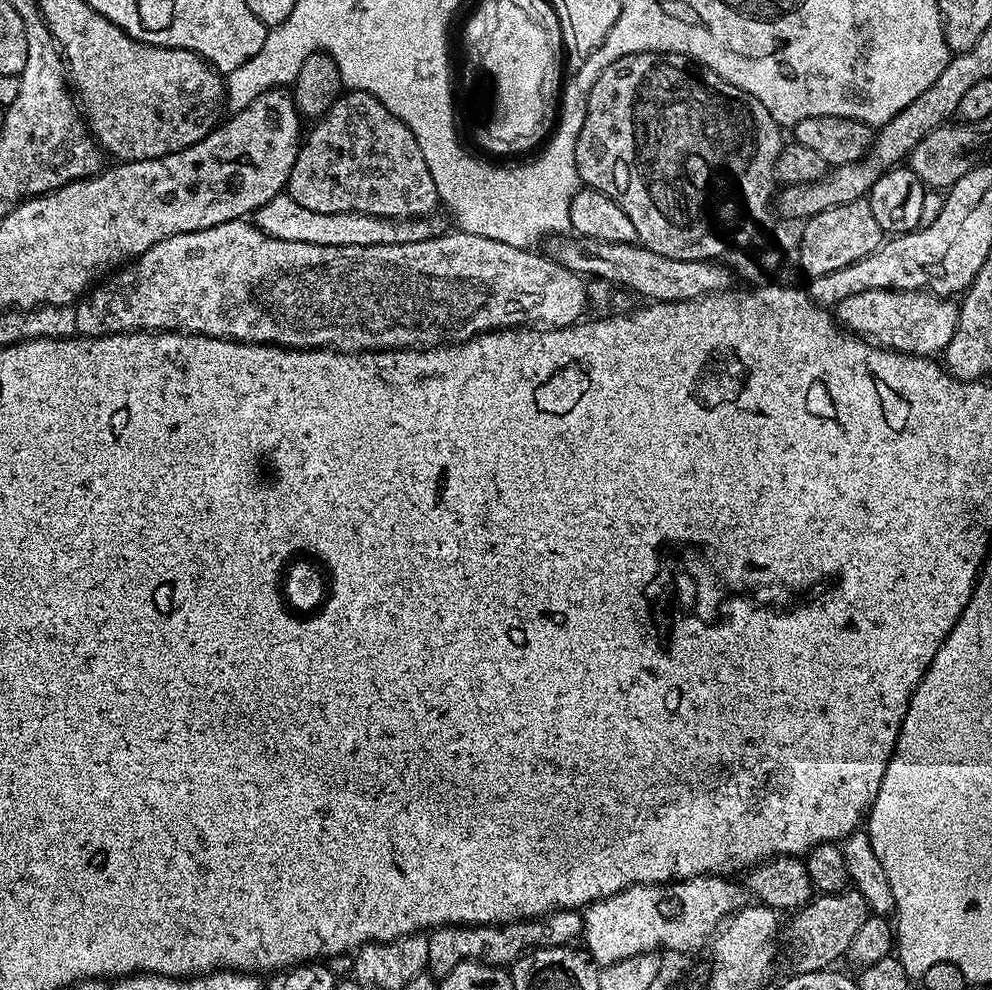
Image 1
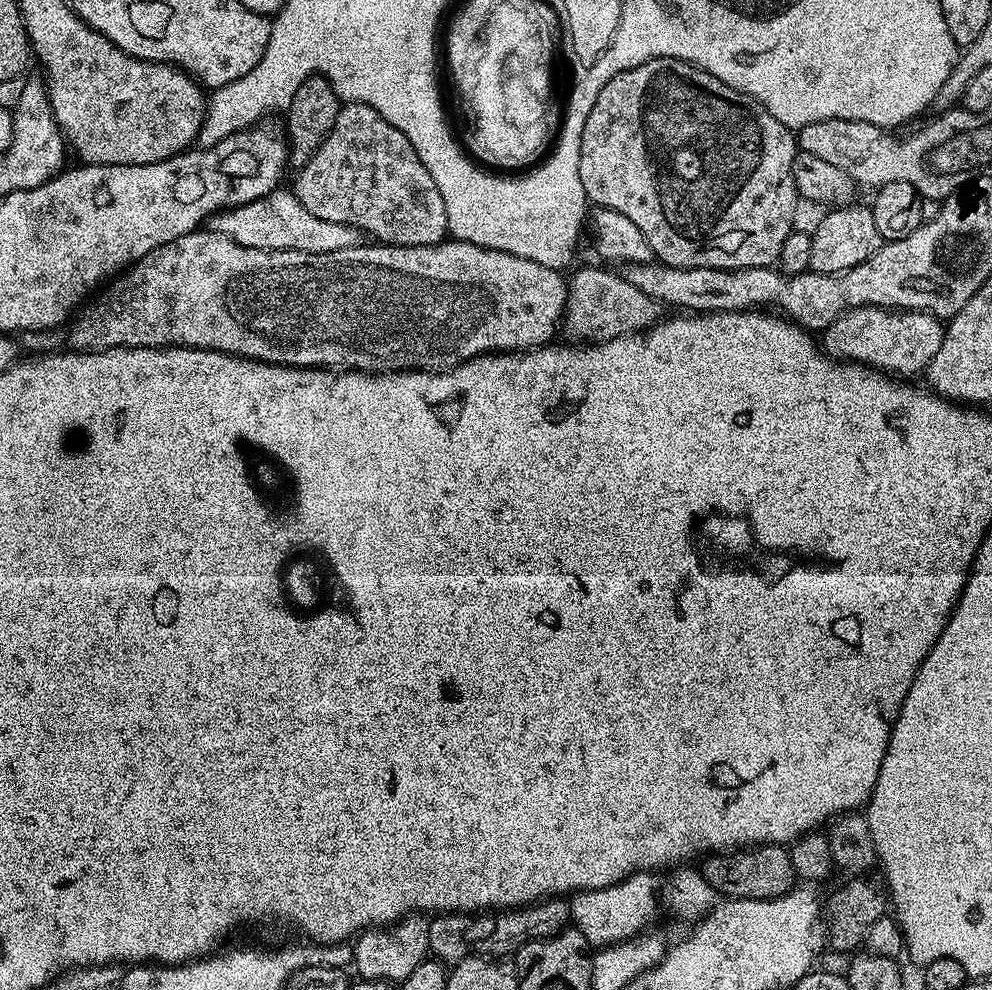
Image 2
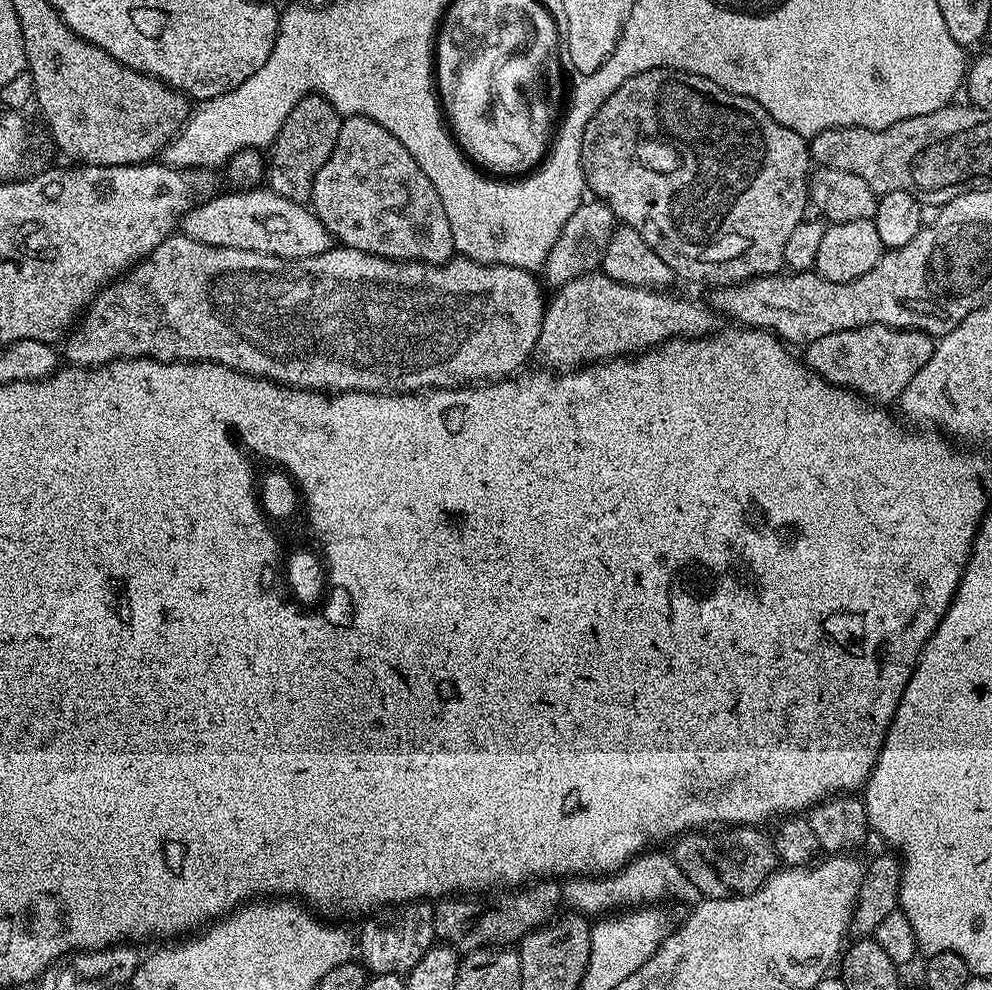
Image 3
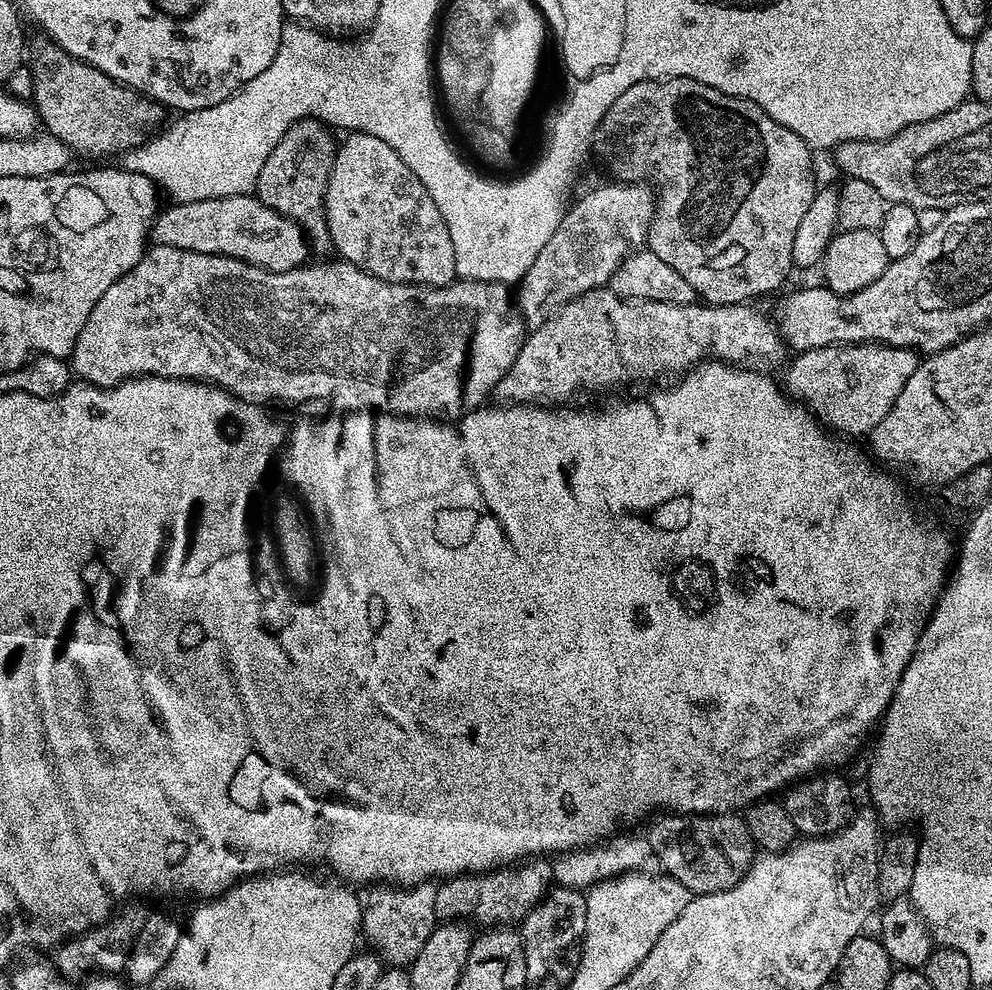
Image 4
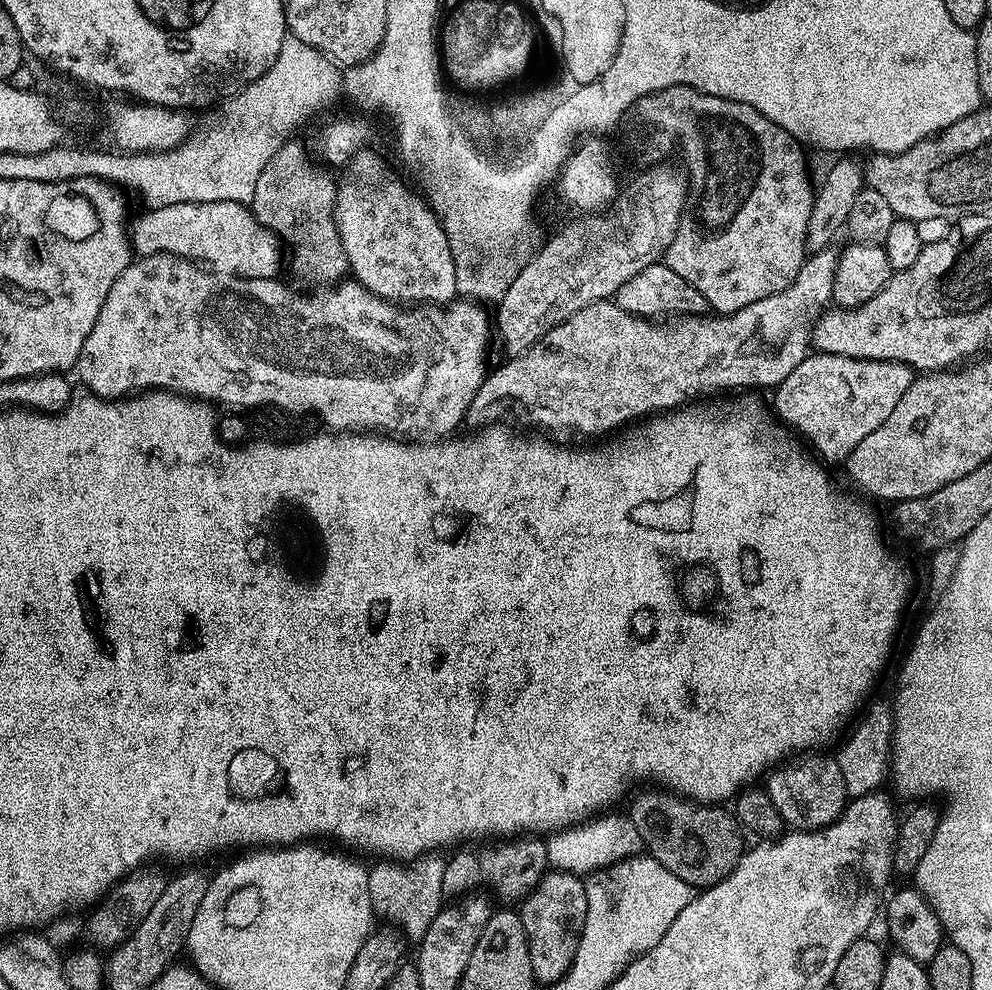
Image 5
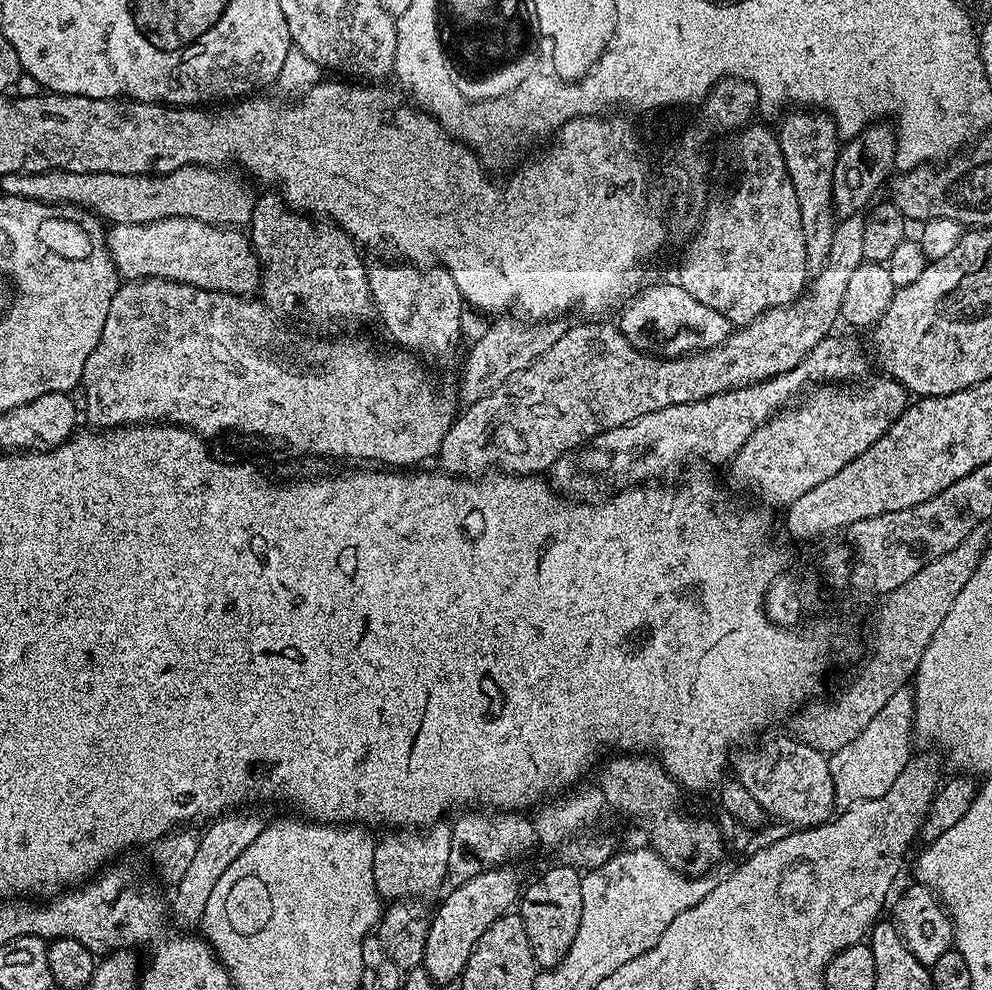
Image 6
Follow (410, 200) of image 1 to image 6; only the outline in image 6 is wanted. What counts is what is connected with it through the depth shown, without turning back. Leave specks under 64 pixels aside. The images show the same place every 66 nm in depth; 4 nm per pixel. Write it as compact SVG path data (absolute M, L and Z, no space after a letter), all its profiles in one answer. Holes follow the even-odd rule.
M408 262L400 263L404 264L376 264L368 268L368 289L372 294L375 311L376 308L380 311L380 316L384 319L389 334L400 343L397 345L401 349L425 361L450 359L460 344L460 319L464 316L464 308L466 309L464 295L458 290L447 268L443 266L420 268L424 266L413 266Z

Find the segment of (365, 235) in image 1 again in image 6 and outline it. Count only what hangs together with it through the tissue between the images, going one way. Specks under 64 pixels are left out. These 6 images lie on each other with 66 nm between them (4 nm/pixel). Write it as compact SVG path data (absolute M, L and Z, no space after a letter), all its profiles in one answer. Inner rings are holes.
M166 217L158 221L145 224L126 222L113 223L107 229L108 249L112 255L112 265L125 281L149 280L157 276L163 280L174 280L179 284L198 286L202 290L215 292L230 292L236 296L248 296L260 287L262 265L256 256L256 249L252 247L251 239L244 236L239 227L211 224L192 217Z

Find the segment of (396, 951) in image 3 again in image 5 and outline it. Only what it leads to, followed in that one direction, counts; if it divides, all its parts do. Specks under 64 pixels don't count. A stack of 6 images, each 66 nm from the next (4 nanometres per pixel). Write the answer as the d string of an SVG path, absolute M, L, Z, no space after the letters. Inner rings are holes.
M440 854L417 856L414 862L377 863L380 865L376 869L373 867L368 874L373 913L380 915L381 912L389 920L385 921L399 929L409 941L423 940L426 930L430 930L430 922L434 922L446 904L442 890L445 863L445 857Z

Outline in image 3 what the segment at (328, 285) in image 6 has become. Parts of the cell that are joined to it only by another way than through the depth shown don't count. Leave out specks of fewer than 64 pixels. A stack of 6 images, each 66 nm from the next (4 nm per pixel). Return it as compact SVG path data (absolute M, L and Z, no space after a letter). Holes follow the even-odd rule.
M313 94L301 98L294 106L294 110L290 110L290 114L286 114L286 122L282 122L282 130L276 136L276 141L270 145L272 160L270 156L266 164L267 187L277 192L282 198L307 201L311 197L312 183L318 170L322 170L322 166L326 166L326 158L330 158L330 154L334 154L334 142L338 142L338 130L341 123L340 113L334 110L334 106L326 97Z

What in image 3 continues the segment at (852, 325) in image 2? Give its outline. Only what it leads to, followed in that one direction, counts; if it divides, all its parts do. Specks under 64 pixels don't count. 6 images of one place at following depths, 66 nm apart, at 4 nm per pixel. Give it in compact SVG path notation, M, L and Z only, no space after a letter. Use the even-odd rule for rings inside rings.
M863 324L860 328L838 330L818 338L803 349L802 359L812 371L840 388L850 388L865 400L880 406L899 401L902 390L930 362L933 337L914 329L892 328L890 325Z

